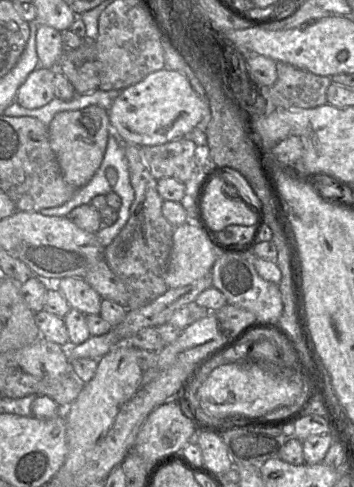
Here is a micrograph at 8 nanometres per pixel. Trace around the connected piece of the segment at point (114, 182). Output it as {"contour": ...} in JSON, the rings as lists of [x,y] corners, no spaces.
{"contour":[[[113,132],[109,135],[106,151],[101,162],[100,167],[95,172],[91,180],[83,187],[79,188],[73,197],[59,207],[45,208],[39,211],[39,213],[44,216],[67,216],[74,208],[81,206],[83,204],[89,204],[91,200],[97,195],[106,195],[110,192],[118,194],[121,198],[121,206],[118,210],[118,218],[115,223],[108,227],[101,227],[96,233],[100,243],[106,248],[114,238],[119,234],[122,228],[128,221],[130,207],[135,198],[135,192],[131,185],[130,172],[128,160],[124,151],[124,143],[121,139]]]}

